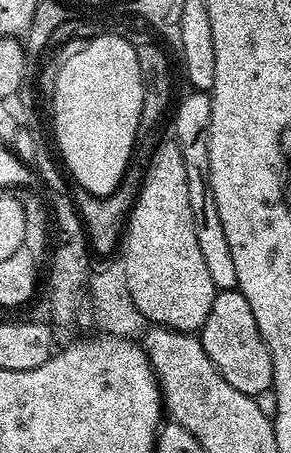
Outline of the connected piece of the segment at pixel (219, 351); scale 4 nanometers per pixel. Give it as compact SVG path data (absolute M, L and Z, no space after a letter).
M240 290L217 291L211 312L200 328L199 339L211 364L236 391L254 396L271 390L273 365L269 349L259 332L255 314Z

